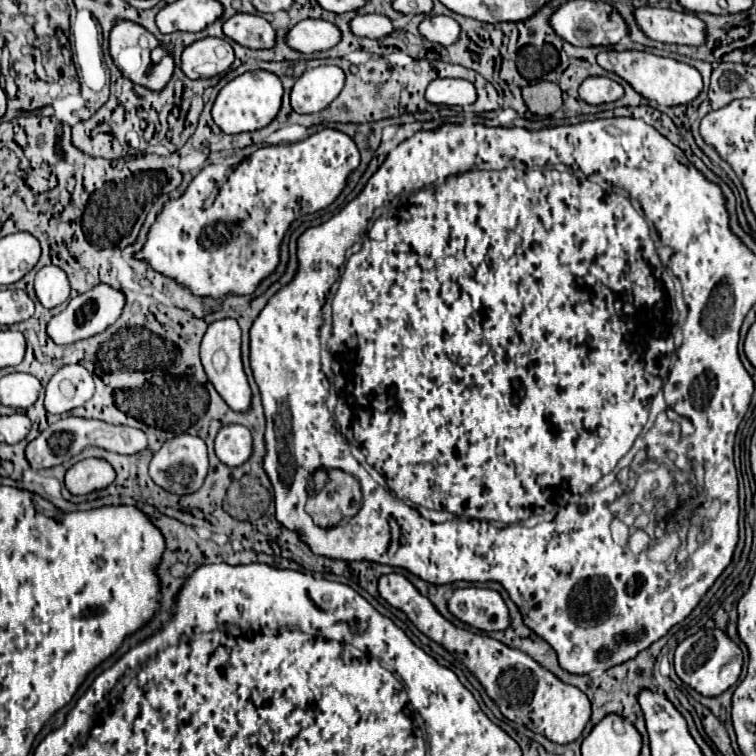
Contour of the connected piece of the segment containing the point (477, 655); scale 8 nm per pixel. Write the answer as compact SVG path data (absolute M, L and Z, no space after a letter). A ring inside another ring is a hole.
M401 573L383 575L379 579L379 593L391 607L403 611L421 633L443 645L455 659L459 659L479 679L485 693L497 703L499 711L507 719L523 723L531 731L539 731L557 745L565 745L581 737L591 719L591 703L583 691L559 681L551 671L543 669L523 651L511 649L501 641L473 633L469 629L457 629L453 623L441 617L433 603L421 595Z

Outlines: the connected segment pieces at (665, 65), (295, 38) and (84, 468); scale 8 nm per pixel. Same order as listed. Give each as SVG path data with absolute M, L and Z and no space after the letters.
M601 51L597 55L597 63L611 73L617 73L621 79L625 79L637 93L641 93L643 97L657 101L659 105L683 105L693 101L701 89L703 89L703 81L701 81L701 73L687 65L687 63L679 63L675 59L669 57L659 57L659 55L651 55L651 53L643 53L643 51Z
M305 19L287 33L289 47L301 53L319 53L335 47L341 41L341 31L325 19Z
M83 459L65 475L65 487L71 495L87 495L105 489L115 481L115 471L105 459Z

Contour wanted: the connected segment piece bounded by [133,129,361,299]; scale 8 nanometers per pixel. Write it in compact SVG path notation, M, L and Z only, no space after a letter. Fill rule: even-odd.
M321 129L297 143L261 147L231 169L223 169L223 165L203 167L181 197L161 207L155 223L149 227L145 245L133 257L143 259L153 271L173 279L197 297L221 299L225 295L251 295L265 277L275 273L281 241L289 225L307 213L329 207L341 195L359 163L359 149L349 135L337 129Z

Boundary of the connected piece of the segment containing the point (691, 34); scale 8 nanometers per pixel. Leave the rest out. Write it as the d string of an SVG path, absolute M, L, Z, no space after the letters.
M639 7L635 19L643 33L653 41L677 45L703 45L707 41L705 23L691 13L661 7Z

